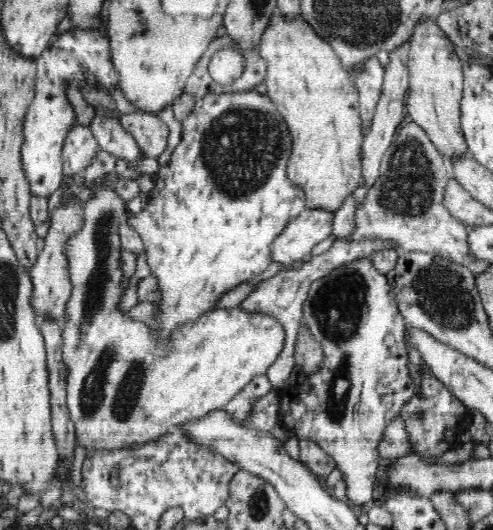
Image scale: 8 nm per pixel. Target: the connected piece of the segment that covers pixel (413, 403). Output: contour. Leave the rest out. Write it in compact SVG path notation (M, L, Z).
M425 362L421 364L420 378L423 397L414 395L411 401L407 401L407 405L402 406L399 416L408 435L411 453L419 457L439 457L453 447L453 442L445 438L447 431L454 435L456 445L462 444L457 439L460 439L460 434L468 427L470 409L456 399L443 382L433 376L433 372Z

